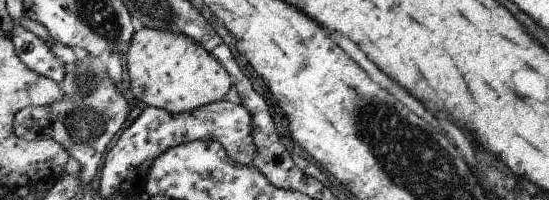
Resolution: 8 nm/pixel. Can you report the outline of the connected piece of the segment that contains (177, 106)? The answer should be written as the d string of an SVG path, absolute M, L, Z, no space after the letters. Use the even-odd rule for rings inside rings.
M149 27L136 31L126 57L132 95L172 115L192 113L208 104L224 101L234 84L227 71L202 46L171 31Z

